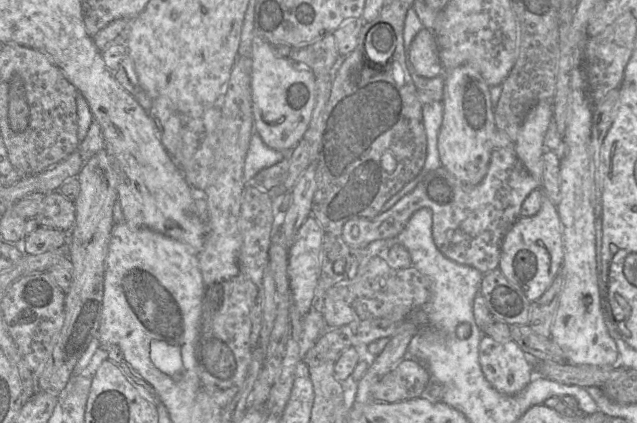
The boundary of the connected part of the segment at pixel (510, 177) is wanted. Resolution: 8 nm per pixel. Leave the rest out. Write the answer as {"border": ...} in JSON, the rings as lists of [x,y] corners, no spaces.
{"border":[[[514,145],[495,148],[490,157],[487,173],[480,183],[474,186],[462,184],[448,170],[440,166],[427,173],[411,192],[387,211],[380,212],[373,218],[360,217],[347,221],[342,229],[342,238],[349,247],[355,249],[366,248],[375,240],[392,239],[404,229],[417,210],[427,207],[432,211],[433,240],[443,255],[457,263],[472,266],[485,274],[498,268],[504,236],[520,217],[520,209],[525,198],[531,191],[540,187],[541,183],[530,175],[517,157]]]}

